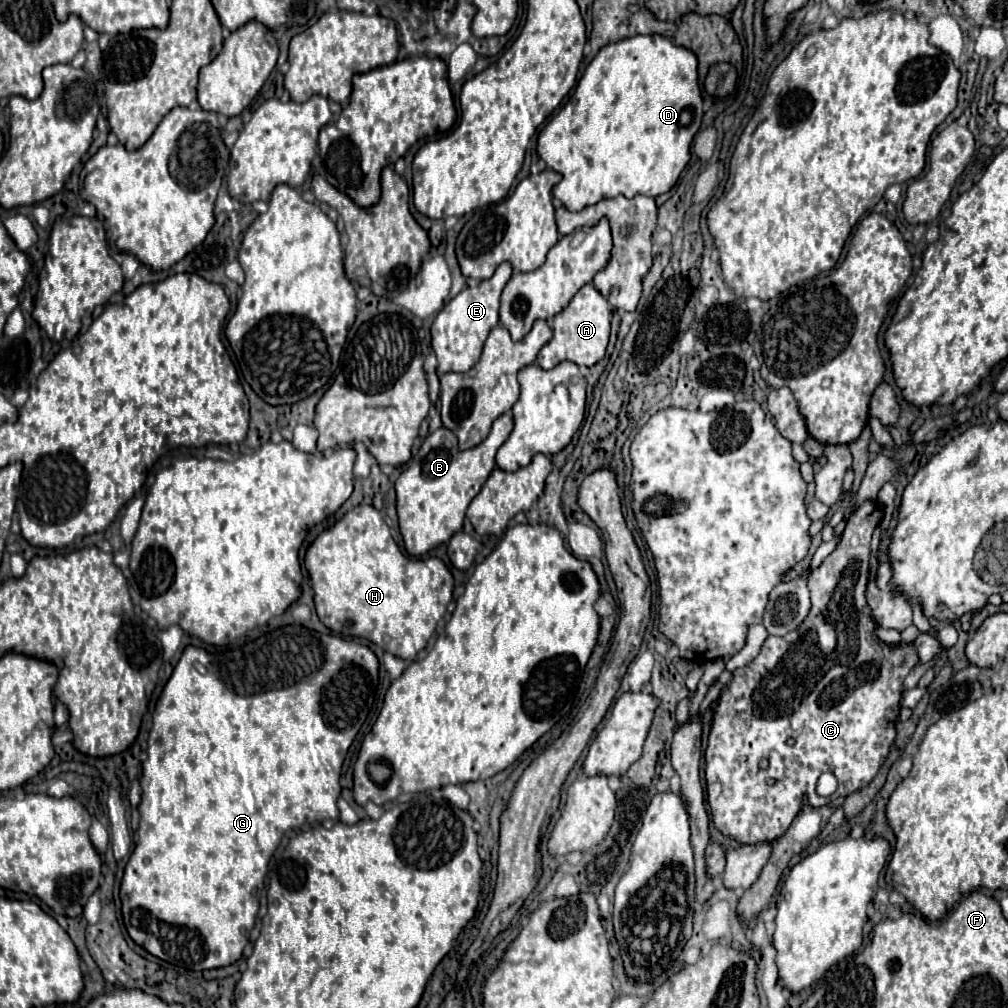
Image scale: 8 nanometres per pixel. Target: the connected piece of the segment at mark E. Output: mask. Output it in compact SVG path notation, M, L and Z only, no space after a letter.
M503 262L495 274L487 280L481 280L473 288L461 290L453 300L449 300L441 312L435 316L431 326L431 346L439 362L439 372L469 372L483 350L489 330L499 322L499 296L505 284L511 278L511 264Z

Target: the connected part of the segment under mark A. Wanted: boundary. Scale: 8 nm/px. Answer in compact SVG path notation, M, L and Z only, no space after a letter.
M585 284L573 296L573 300L567 304L567 308L563 308L551 320L553 338L539 350L537 364L541 368L545 368L545 370L557 366L563 360L571 360L571 362L575 362L579 366L593 366L593 364L597 364L605 356L605 350L607 350L609 322L611 322L609 302L591 284Z

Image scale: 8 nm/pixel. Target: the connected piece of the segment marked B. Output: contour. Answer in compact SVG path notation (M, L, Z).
M505 412L493 422L489 436L479 446L473 446L469 450L459 450L457 436L443 426L423 440L409 468L403 470L395 482L399 530L409 554L421 556L431 548L447 542L455 532L463 528L465 510L489 478L495 466L495 454L499 446L509 438L511 430L513 414Z

